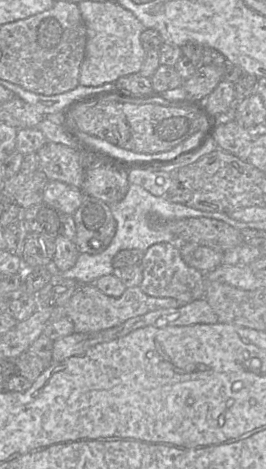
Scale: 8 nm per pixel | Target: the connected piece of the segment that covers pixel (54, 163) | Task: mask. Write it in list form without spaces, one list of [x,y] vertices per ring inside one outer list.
[[[47,142],[38,151],[39,170],[50,180],[81,188],[85,171],[80,164],[81,151],[61,143]]]

